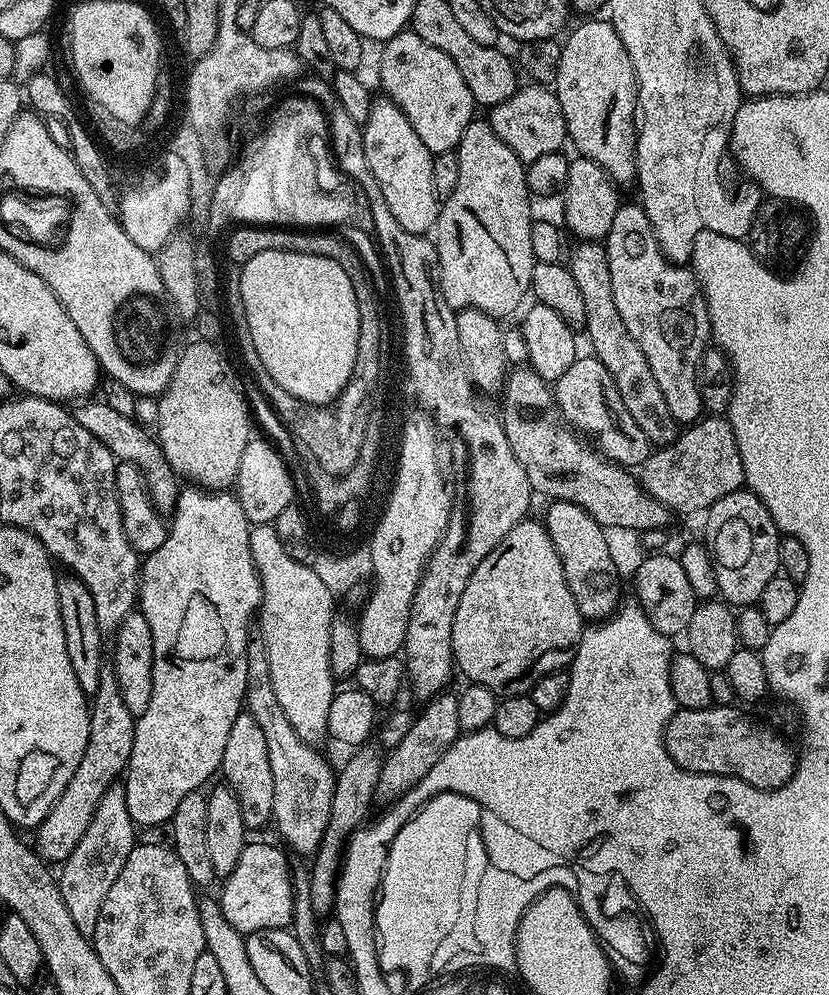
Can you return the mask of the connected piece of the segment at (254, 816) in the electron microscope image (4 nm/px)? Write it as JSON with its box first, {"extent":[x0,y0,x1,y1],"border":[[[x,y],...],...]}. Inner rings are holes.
{"extent":[220,710,274,829],"border":[[[246,710],[241,711],[240,716],[234,718],[234,726],[230,726],[226,750],[222,750],[220,772],[228,775],[227,787],[238,798],[238,806],[242,806],[245,829],[269,827],[274,810],[274,773],[270,770],[270,754],[266,754],[266,737]]]}

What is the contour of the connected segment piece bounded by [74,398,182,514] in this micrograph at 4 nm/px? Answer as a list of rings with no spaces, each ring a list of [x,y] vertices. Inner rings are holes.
[[[88,398],[77,403],[74,415],[78,426],[86,426],[86,430],[90,430],[90,434],[94,434],[94,438],[98,438],[98,442],[102,442],[102,446],[106,446],[106,450],[110,450],[117,461],[140,468],[148,484],[148,493],[152,495],[152,503],[161,514],[175,513],[176,500],[182,491],[182,484],[170,462],[166,462],[164,452],[160,449],[160,441],[149,429],[147,432],[142,425],[135,424],[137,421],[131,416],[118,414],[118,410],[113,410],[100,398]]]

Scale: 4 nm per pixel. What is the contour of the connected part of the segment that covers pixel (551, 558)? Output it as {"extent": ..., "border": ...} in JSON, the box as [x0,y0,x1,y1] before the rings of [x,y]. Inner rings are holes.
{"extent":[452,519,586,698],"border":[[[532,519],[521,520],[518,526],[514,526],[514,530],[510,530],[510,534],[506,534],[506,538],[502,538],[502,542],[498,542],[498,546],[494,546],[494,550],[490,550],[490,554],[486,554],[486,558],[482,558],[478,570],[474,570],[474,574],[470,574],[470,582],[466,586],[466,591],[462,593],[462,602],[458,602],[458,610],[454,614],[452,659],[459,675],[461,672],[466,678],[465,681],[486,686],[500,698],[531,693],[534,685],[546,674],[567,669],[576,653],[576,643],[580,640],[580,633],[586,627],[578,606],[574,602],[574,594],[570,594],[570,590],[566,586],[564,567],[558,558],[558,550],[554,550],[554,542],[550,538],[548,529],[541,521],[539,524],[538,521]]]}

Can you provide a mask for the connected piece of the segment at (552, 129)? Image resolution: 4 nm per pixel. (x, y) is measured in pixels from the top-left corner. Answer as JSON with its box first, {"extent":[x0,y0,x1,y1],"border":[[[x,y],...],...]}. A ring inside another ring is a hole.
{"extent":[490,82,568,166],"border":[[[535,82],[517,87],[516,92],[506,102],[496,105],[490,112],[490,123],[494,134],[518,154],[518,158],[526,166],[533,164],[551,152],[559,152],[566,144],[568,127],[566,118],[562,114],[562,106],[558,102],[555,91],[551,87]]]}

